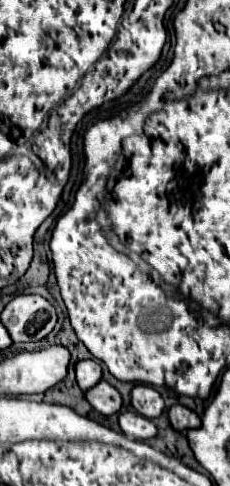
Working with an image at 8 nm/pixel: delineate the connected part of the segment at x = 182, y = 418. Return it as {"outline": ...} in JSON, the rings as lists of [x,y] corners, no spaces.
{"outline":[[[176,404],[168,410],[168,420],[170,420],[172,428],[178,432],[186,432],[190,428],[200,428],[200,416],[180,404]]]}

